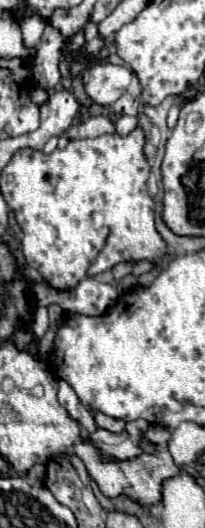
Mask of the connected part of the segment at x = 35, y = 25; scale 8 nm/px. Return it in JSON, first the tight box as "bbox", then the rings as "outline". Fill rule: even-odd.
{"bbox":[18,17,46,47],"outline":[[[28,17],[28,19],[18,19],[18,25],[22,29],[22,37],[24,37],[24,47],[36,47],[40,37],[42,37],[42,31],[46,27],[46,23],[42,19],[36,19],[34,17]]]}

